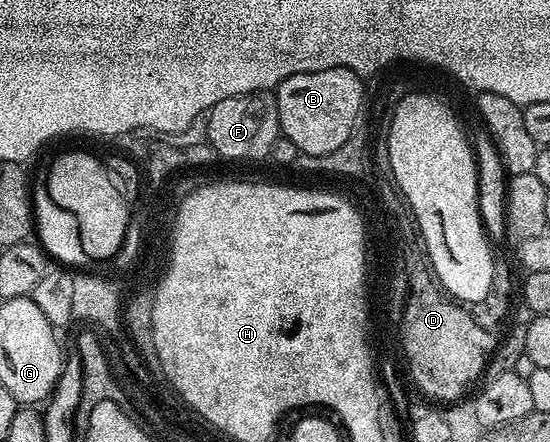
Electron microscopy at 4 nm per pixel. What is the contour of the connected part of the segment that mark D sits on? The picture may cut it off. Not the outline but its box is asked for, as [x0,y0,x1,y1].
[409,266,497,404]

